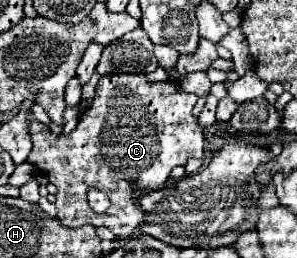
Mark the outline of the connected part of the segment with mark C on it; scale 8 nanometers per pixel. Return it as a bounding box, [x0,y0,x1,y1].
[27,74,203,238]

